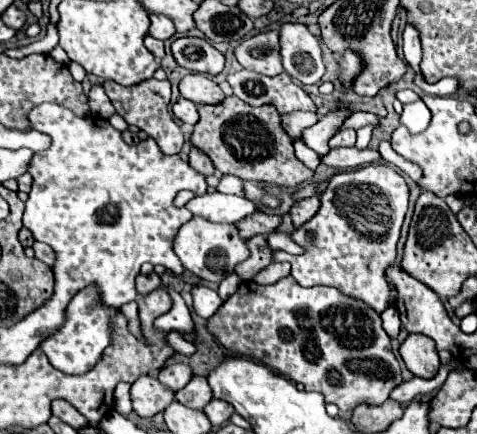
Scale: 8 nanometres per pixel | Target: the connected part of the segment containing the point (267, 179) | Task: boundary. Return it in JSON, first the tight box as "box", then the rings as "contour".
{"box":[191,96,313,186],"contour":[[[237,96],[225,98],[215,106],[199,106],[199,122],[195,124],[191,144],[203,150],[221,174],[233,174],[241,180],[277,184],[277,186],[299,186],[311,182],[313,172],[297,160],[293,142],[281,128],[279,112],[275,106],[249,106]]]}

